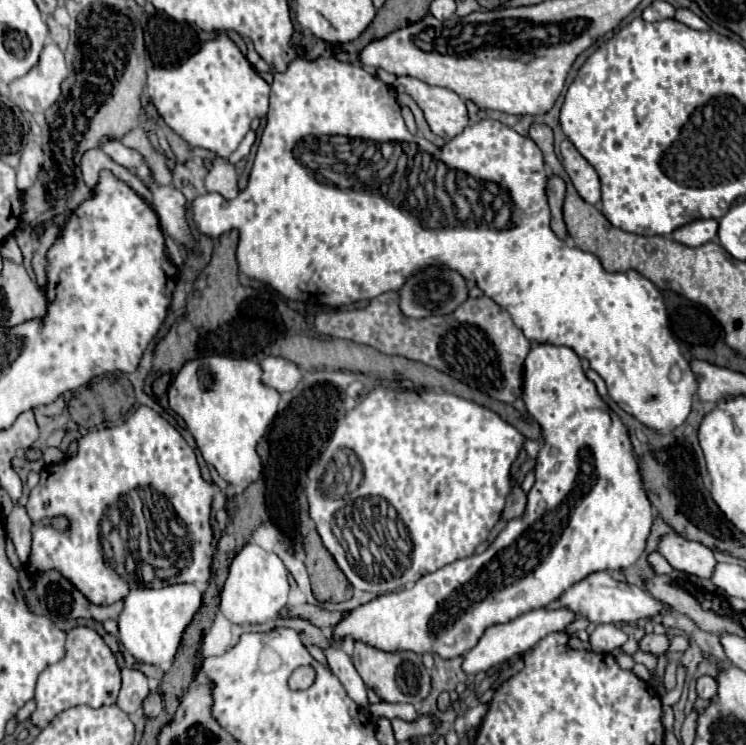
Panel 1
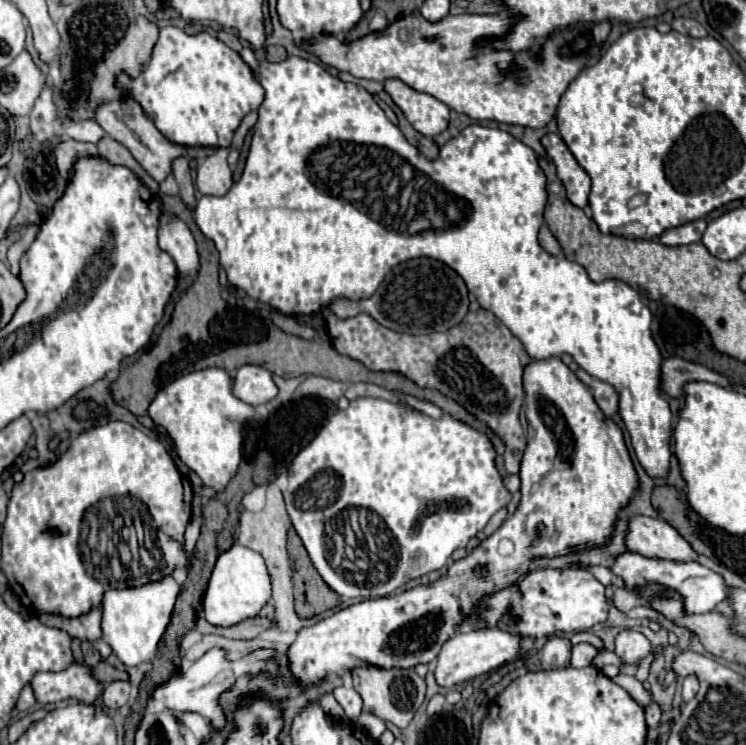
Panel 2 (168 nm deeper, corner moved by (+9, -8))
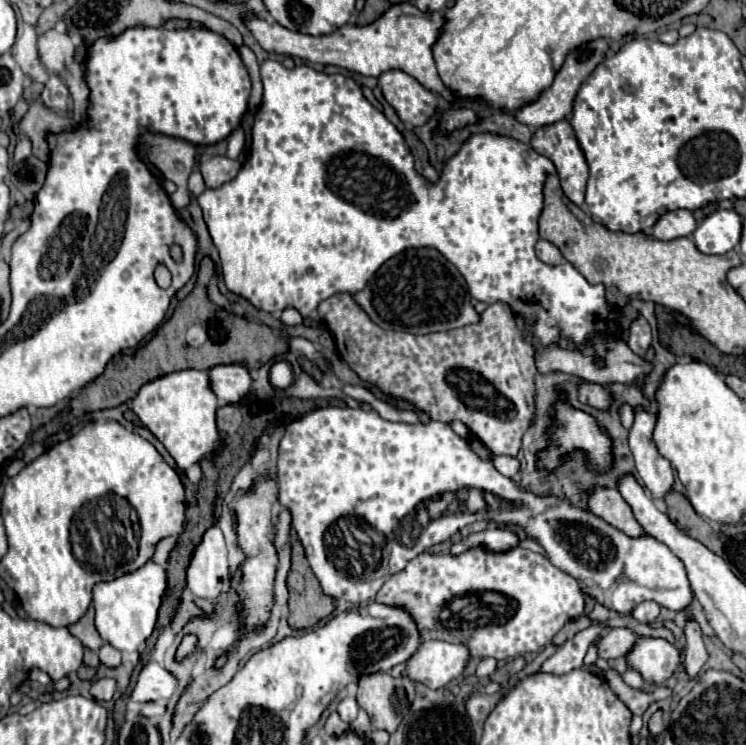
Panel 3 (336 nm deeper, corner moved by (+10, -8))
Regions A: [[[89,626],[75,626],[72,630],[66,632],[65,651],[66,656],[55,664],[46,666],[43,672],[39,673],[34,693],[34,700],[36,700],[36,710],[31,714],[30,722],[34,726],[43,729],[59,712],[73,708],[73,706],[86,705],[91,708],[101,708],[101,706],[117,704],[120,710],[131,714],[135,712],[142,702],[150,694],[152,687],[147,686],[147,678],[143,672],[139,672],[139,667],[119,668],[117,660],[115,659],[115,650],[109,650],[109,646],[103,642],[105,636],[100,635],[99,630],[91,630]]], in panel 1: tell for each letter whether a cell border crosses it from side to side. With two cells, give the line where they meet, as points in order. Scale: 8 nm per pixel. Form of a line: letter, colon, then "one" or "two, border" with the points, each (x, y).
A: two, border (121, 670), (120, 687), (116, 702)

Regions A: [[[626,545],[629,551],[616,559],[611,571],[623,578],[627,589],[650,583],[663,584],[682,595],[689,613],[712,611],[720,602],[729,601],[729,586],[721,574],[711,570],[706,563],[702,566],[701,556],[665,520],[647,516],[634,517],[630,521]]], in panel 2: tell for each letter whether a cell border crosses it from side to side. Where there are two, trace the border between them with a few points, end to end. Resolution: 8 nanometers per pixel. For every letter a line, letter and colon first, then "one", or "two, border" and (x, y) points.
A: two, border (629, 551), (634, 551), (644, 557), (669, 561), (687, 562), (699, 560)

